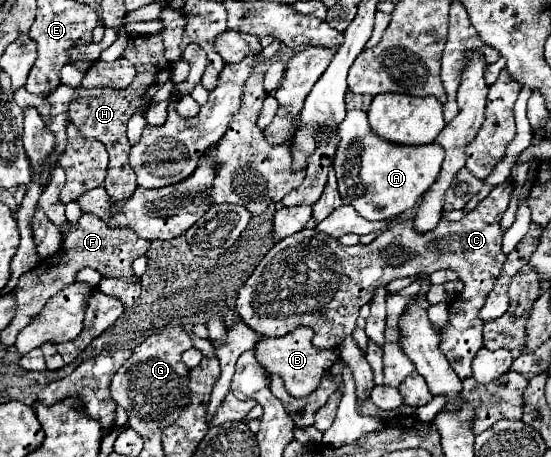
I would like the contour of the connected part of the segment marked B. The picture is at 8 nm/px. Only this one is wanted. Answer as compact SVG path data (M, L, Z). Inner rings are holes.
M295 328L293 332L277 338L261 338L255 344L255 358L269 374L279 374L285 380L285 388L295 398L309 396L321 382L327 368L333 366L333 362L339 358L339 352L335 350L317 350L311 344L313 330L311 328Z

